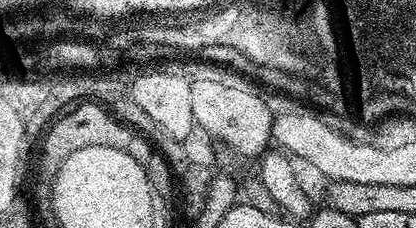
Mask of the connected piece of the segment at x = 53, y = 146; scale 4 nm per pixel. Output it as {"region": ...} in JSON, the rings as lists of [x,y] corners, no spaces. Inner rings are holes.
{"region":[[[93,102],[74,104],[45,129],[40,142],[42,142],[42,168],[47,174],[57,172],[59,164],[68,162],[71,151],[75,148],[108,146],[112,150],[124,150],[124,154],[132,154],[132,158],[136,158],[136,162],[140,162],[140,166],[146,171],[151,188],[161,190],[172,184],[170,164],[163,158],[162,153],[141,132],[137,132],[129,124],[122,123],[103,104]]]}

